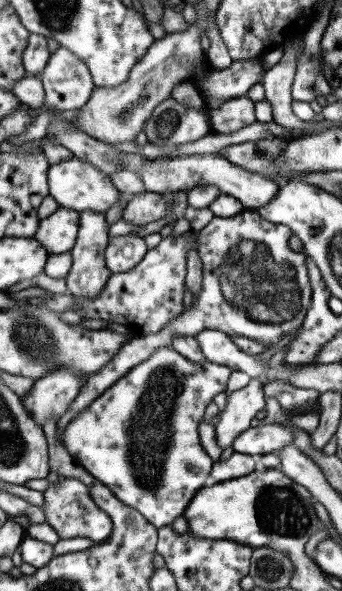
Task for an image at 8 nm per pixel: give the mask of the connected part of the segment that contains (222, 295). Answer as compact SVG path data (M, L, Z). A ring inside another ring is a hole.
M243 210L229 218L212 216L211 220L197 231L196 251L202 264L202 279L199 293L192 296L191 306L183 306L181 313L169 320L157 333L127 340L108 364L87 377L87 381L82 383L77 396L69 403L67 411L56 420L57 442L61 442L64 429L77 412L85 410L92 400L125 375L135 364L146 360L155 348L169 347L171 339L175 336L195 337L201 330L214 329L229 336L236 335L260 341L265 346L267 343L275 344L289 331L299 328L310 304L310 283L305 268L306 254L293 252L288 246L287 238L291 234L289 227L273 224L259 216L255 210Z

